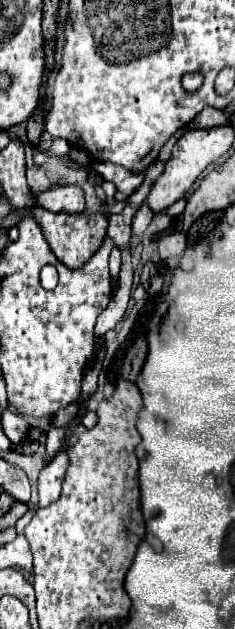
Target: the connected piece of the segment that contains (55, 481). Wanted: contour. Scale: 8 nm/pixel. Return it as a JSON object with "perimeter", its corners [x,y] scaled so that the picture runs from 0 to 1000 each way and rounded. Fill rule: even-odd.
{"perimeter":[[[264,711],[247,717],[247,723],[230,727],[230,733],[213,739],[196,739],[170,752],[170,765],[162,765],[162,784],[170,784],[170,800],[153,803],[153,809],[196,806],[213,800],[230,800],[255,790],[255,774],[264,774],[264,762],[281,755],[289,746],[289,711]]]}

